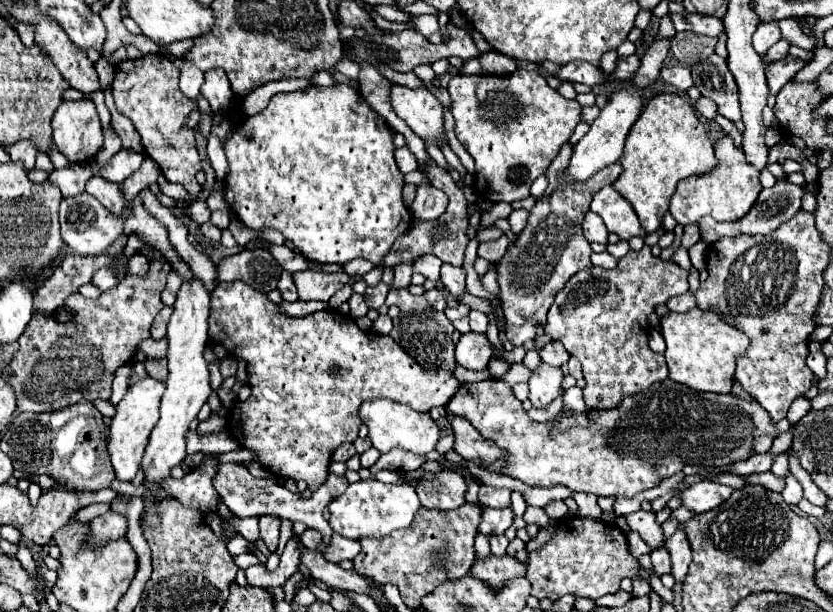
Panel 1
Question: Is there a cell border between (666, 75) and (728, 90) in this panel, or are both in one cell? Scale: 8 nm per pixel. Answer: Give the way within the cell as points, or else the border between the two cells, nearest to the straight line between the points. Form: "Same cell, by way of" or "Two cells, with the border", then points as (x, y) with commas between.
Two cells, with the border (689, 66), (689, 68), (691, 69), (694, 86)

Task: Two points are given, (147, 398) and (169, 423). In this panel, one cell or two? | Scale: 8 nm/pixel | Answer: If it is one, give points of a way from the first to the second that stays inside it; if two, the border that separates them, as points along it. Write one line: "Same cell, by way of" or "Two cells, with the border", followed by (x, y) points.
Two cells, with the border (160, 417), (161, 400), (166, 390), (165, 381)

